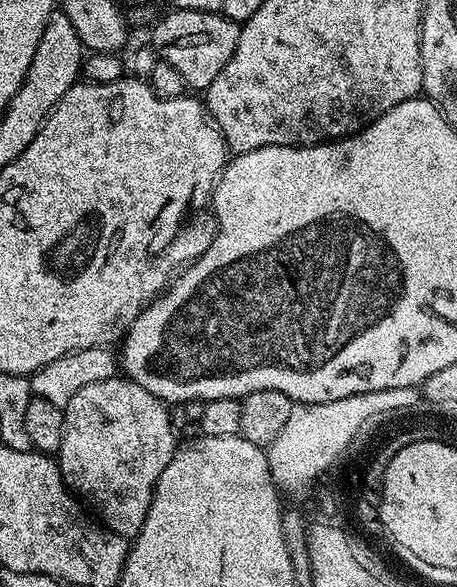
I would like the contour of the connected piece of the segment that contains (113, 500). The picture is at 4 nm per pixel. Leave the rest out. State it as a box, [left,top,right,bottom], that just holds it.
[58,377,178,540]

